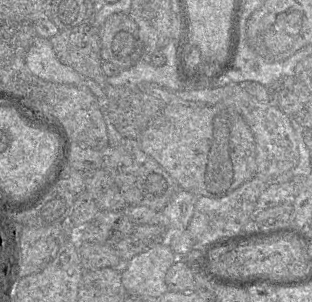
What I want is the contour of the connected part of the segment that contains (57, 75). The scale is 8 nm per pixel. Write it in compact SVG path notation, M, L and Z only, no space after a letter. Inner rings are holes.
M36 36L26 53L25 62L31 73L42 80L84 85L85 79L79 73L58 60L49 39Z

